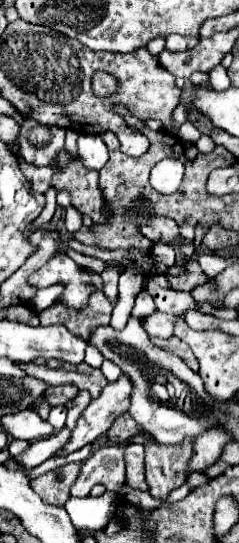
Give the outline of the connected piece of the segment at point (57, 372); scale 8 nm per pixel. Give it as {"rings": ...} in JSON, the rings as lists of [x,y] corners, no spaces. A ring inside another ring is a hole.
{"rings":[[[22,363],[18,365],[26,375],[30,377],[38,377],[40,381],[48,383],[48,385],[64,385],[64,383],[74,383],[80,389],[88,389],[92,399],[96,399],[102,389],[108,385],[106,377],[102,375],[100,369],[92,369],[86,363],[80,365],[68,365],[64,363],[58,369],[50,369],[46,365],[36,365],[36,363]]]}

